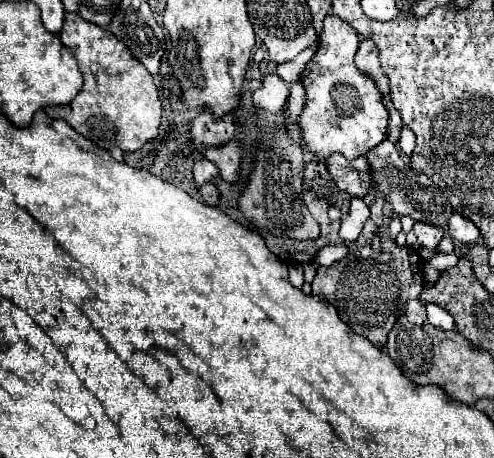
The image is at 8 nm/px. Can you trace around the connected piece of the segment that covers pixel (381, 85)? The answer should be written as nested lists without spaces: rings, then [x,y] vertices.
[[[361,39],[359,51],[355,55],[355,65],[363,75],[373,77],[373,81],[377,81],[377,89],[383,95],[389,95],[389,83],[387,83],[387,77],[381,71],[379,49],[377,49],[377,45],[373,45],[373,39]]]

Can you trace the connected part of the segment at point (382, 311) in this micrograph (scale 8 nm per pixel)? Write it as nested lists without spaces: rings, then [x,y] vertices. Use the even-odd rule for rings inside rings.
[[[393,245],[393,255],[391,255],[389,263],[377,263],[377,261],[367,261],[367,259],[357,259],[353,255],[347,255],[345,259],[337,261],[329,267],[319,267],[311,287],[313,287],[313,295],[325,297],[341,313],[339,317],[355,333],[367,337],[375,347],[383,347],[391,327],[395,325],[397,317],[403,311],[403,301],[407,301],[409,297],[419,297],[423,291],[423,267],[421,265],[423,263],[421,263],[421,257],[417,251],[413,251],[408,246],[397,247],[397,245]]]

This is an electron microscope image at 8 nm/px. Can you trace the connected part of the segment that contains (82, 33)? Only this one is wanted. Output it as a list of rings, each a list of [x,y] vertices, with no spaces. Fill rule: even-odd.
[[[77,13],[65,15],[65,25],[59,33],[63,45],[75,55],[83,73],[83,89],[69,105],[45,107],[49,117],[65,119],[77,133],[95,141],[101,149],[119,147],[137,151],[147,141],[157,137],[161,121],[161,101],[149,71],[133,59],[129,49],[109,35],[103,27],[93,25]]]

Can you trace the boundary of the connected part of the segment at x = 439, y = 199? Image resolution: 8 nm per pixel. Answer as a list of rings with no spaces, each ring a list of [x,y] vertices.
[[[389,139],[381,141],[381,145],[373,147],[369,153],[365,153],[365,157],[367,157],[369,169],[371,169],[373,189],[387,197],[393,215],[397,215],[397,217],[407,215],[413,221],[421,221],[421,223],[429,223],[429,225],[437,225],[441,229],[447,229],[447,219],[453,213],[453,207],[445,199],[443,191],[433,181],[429,181],[427,175],[415,173],[411,169],[409,161],[405,161],[401,157],[397,147]]]

